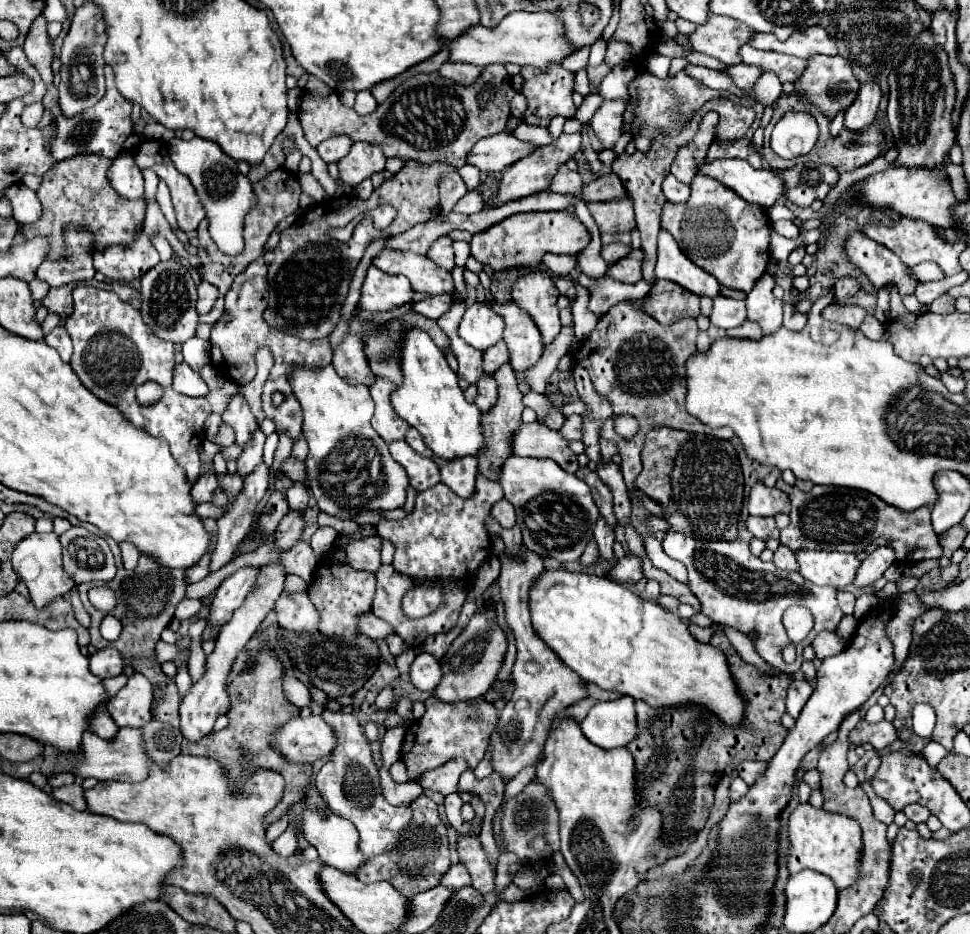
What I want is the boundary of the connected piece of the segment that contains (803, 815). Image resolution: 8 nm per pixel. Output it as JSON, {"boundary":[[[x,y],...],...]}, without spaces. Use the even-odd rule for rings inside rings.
{"boundary":[[[799,804],[789,818],[789,872],[797,874],[805,868],[817,870],[829,876],[835,886],[849,888],[859,878],[859,862],[861,862],[861,828],[859,824],[843,814],[831,814],[823,808],[813,808],[811,804]]]}

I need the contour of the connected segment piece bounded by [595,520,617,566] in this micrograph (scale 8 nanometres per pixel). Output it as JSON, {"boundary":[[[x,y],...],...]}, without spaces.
{"boundary":[[[599,520],[597,528],[595,528],[595,540],[597,540],[597,544],[599,544],[599,554],[601,554],[607,562],[611,562],[611,566],[613,566],[613,564],[617,562],[615,556],[613,556],[615,536],[613,536],[613,530],[611,530],[607,524],[603,524],[603,520]]]}

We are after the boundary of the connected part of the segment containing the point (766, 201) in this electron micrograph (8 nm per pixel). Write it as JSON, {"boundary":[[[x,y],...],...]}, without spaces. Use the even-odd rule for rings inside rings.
{"boundary":[[[715,160],[699,166],[699,174],[707,174],[719,180],[723,186],[737,192],[743,200],[771,208],[781,196],[785,196],[785,180],[773,170],[755,170],[743,160]]]}

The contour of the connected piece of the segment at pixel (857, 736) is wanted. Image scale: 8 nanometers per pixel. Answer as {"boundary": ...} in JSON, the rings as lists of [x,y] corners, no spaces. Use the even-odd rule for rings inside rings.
{"boundary":[[[861,720],[855,730],[849,734],[849,742],[851,744],[871,744],[875,750],[883,750],[889,744],[893,744],[897,740],[895,734],[895,726],[887,720],[877,722],[877,724],[869,724],[867,720]]]}

